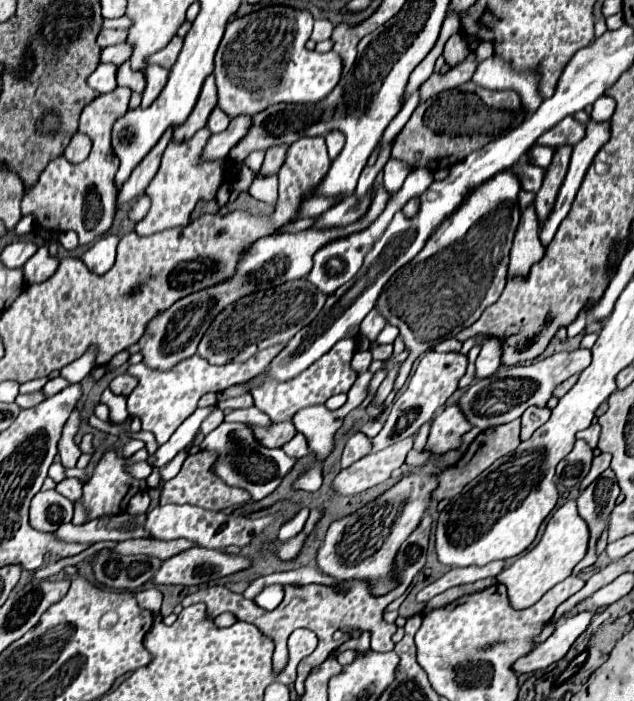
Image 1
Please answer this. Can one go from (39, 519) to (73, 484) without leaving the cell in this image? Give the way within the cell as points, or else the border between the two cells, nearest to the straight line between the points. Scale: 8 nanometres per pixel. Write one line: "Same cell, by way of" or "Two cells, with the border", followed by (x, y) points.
Two cells, with the border (56, 489), (64, 498), (69, 499), (69, 501), (72, 501), (75, 505)

